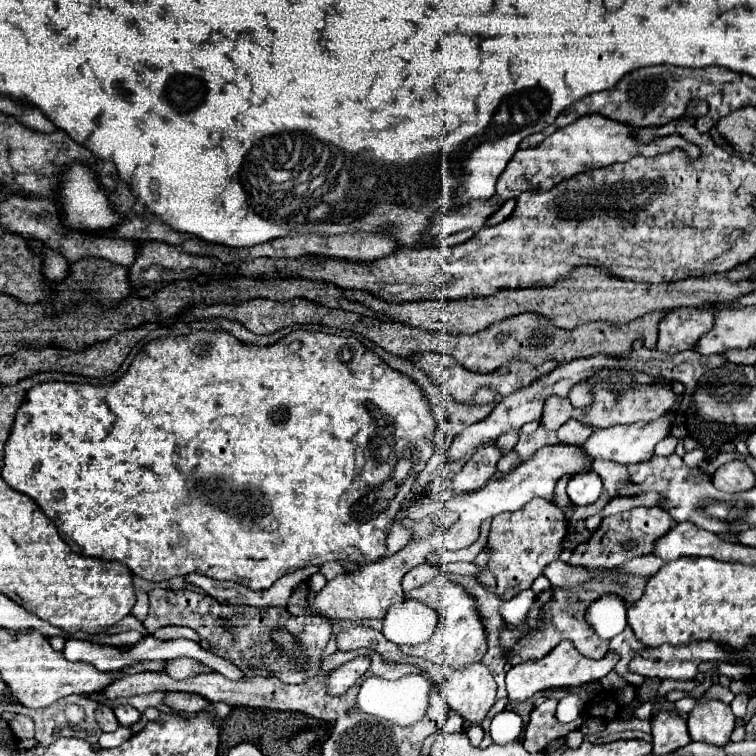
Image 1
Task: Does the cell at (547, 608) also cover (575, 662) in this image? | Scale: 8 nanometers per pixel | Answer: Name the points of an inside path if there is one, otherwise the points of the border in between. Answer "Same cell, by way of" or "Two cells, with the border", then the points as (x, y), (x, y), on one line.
Two cells, with the border (510, 666), (521, 664), (526, 660), (540, 659), (564, 640), (572, 641), (584, 656), (591, 659), (602, 659), (609, 650)

